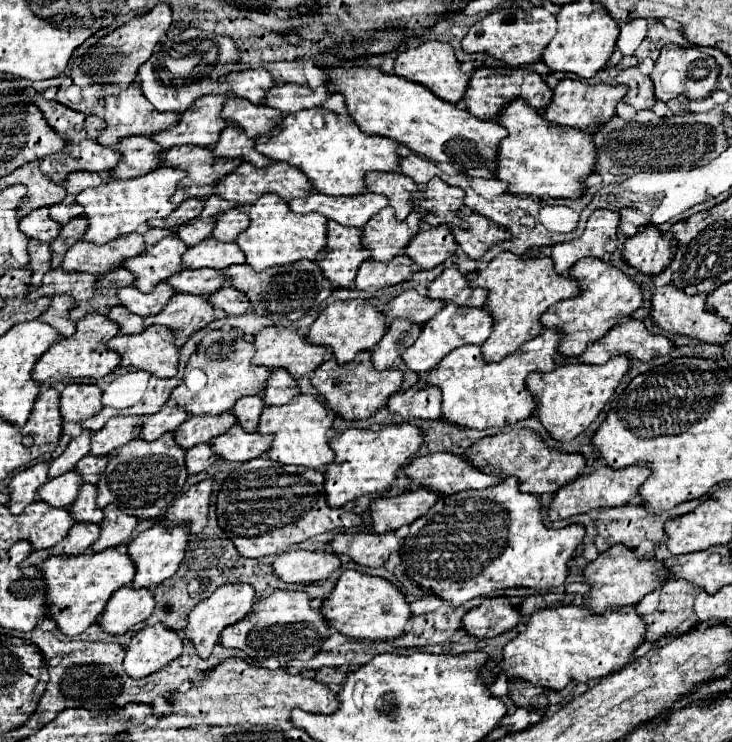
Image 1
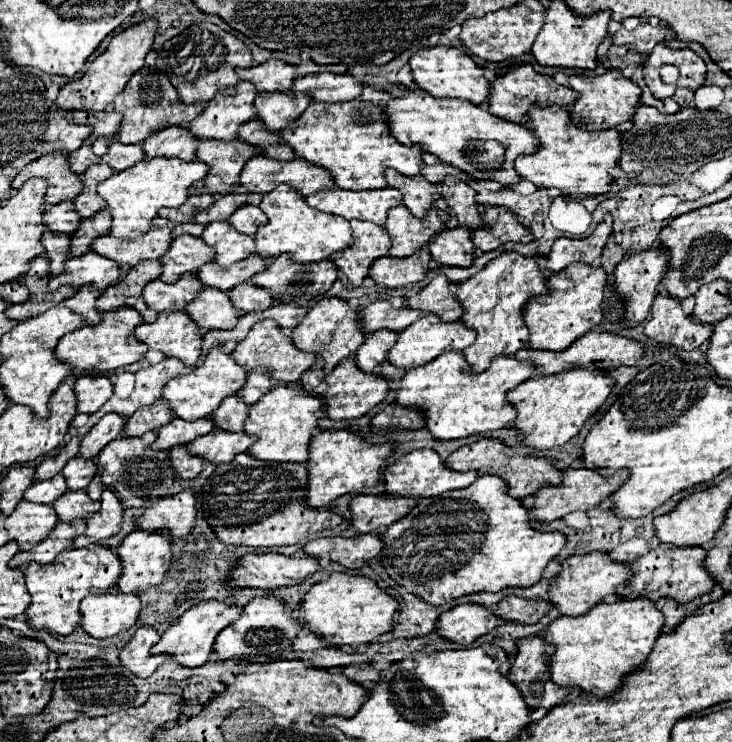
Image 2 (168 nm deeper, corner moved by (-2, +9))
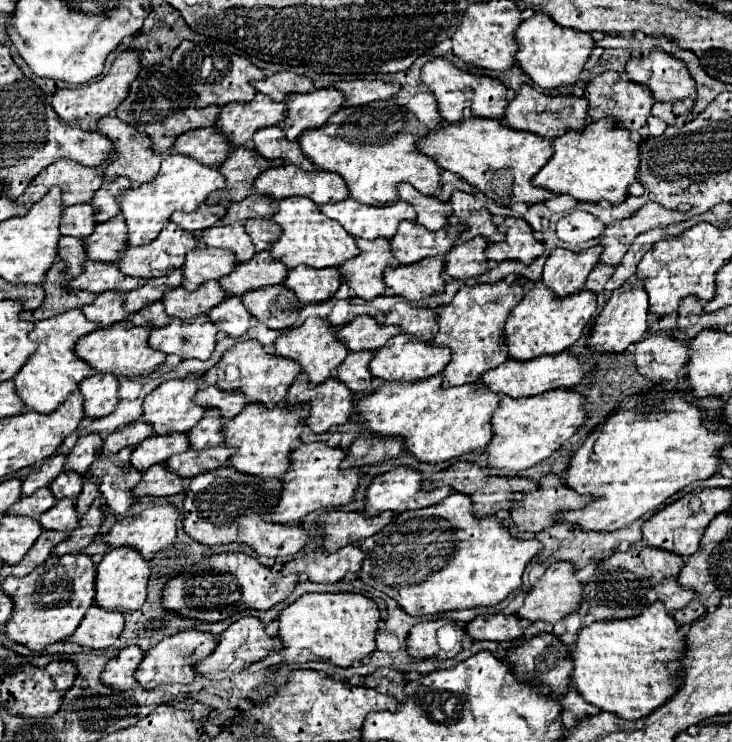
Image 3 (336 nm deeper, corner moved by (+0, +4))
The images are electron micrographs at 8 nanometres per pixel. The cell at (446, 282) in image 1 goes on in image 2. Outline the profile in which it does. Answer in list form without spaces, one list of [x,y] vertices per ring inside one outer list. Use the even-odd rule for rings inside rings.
[[[437,275],[425,289],[421,289],[419,295],[411,293],[405,303],[407,309],[419,309],[423,313],[433,313],[439,317],[441,323],[457,321],[461,315],[461,303],[455,301],[455,297],[449,291],[449,281],[445,275]]]

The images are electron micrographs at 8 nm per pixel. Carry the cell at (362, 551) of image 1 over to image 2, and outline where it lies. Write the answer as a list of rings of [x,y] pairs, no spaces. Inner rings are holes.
[[[355,535],[355,537],[325,537],[313,539],[303,547],[305,555],[311,557],[329,557],[331,561],[347,567],[359,569],[369,559],[377,557],[381,551],[381,537],[379,535]]]

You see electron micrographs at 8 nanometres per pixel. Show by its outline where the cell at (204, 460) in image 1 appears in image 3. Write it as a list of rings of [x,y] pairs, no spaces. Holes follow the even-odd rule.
[[[155,464],[143,472],[143,480],[133,490],[133,494],[137,498],[171,496],[171,494],[179,494],[181,490],[183,490],[183,478],[179,478],[175,472],[167,470],[165,464]]]

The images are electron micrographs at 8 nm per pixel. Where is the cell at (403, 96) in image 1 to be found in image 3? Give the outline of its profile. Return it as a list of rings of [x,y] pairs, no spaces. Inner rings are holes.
[[[463,114],[463,118],[455,124],[443,124],[435,130],[429,130],[417,142],[417,150],[421,154],[431,156],[443,170],[459,174],[465,182],[475,186],[479,192],[483,192],[497,204],[503,206],[509,206],[513,202],[535,204],[553,196],[543,188],[531,186],[531,178],[553,156],[551,142],[531,132],[511,130],[499,120],[471,118],[471,114]],[[505,168],[511,172],[503,172]]]

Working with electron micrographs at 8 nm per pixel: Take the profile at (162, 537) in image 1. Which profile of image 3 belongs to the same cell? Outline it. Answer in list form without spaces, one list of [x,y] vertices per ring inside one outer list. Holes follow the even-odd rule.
[[[129,546],[111,548],[105,558],[97,564],[95,604],[105,610],[139,610],[147,598],[147,582],[151,576],[149,570],[149,560],[145,560],[141,554],[135,554],[135,550],[129,550]]]

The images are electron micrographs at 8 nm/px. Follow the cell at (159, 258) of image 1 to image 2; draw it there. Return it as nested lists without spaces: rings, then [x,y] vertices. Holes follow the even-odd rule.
[[[181,235],[173,239],[171,249],[161,257],[163,275],[161,281],[175,283],[183,273],[195,273],[205,263],[215,261],[215,251],[199,237]]]

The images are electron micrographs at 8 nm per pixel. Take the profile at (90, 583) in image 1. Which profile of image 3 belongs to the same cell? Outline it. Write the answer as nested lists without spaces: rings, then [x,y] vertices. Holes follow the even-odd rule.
[[[67,554],[51,556],[25,578],[7,576],[1,582],[1,590],[7,590],[15,602],[13,616],[5,628],[7,636],[35,652],[41,652],[45,646],[71,636],[83,620],[87,608],[95,602],[95,574],[97,564],[91,556]]]

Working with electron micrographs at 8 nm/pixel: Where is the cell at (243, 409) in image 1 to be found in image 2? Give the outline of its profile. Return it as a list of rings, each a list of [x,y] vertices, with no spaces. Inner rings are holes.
[[[231,395],[227,397],[213,413],[211,419],[215,423],[215,427],[223,429],[223,431],[231,431],[231,433],[241,433],[243,431],[243,423],[247,417],[249,405],[245,405],[245,401],[241,401],[241,397]]]

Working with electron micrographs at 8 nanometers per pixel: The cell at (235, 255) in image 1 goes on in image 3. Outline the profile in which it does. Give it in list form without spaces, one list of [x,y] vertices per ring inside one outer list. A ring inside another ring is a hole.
[[[243,222],[207,228],[207,230],[203,230],[203,242],[211,248],[231,250],[239,258],[239,262],[247,262],[255,254],[255,248],[253,248],[251,238],[247,236],[247,232],[243,228]]]

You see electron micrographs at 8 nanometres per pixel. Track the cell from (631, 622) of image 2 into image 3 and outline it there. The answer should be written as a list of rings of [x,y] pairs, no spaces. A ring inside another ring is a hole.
[[[653,602],[635,618],[593,622],[579,630],[571,650],[573,672],[569,684],[599,710],[637,720],[667,702],[679,686],[679,652],[683,634],[665,610],[663,602]]]

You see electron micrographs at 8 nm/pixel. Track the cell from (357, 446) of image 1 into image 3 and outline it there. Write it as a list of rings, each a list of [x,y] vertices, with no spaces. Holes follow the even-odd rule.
[[[311,442],[311,444],[301,444],[291,452],[293,466],[291,470],[283,476],[283,492],[281,492],[281,502],[271,514],[271,520],[281,520],[283,524],[293,524],[307,516],[309,512],[321,510],[321,508],[335,508],[335,506],[345,506],[353,500],[359,482],[363,478],[361,468],[341,468],[341,462],[345,458],[345,452],[335,446],[327,446],[325,442]]]

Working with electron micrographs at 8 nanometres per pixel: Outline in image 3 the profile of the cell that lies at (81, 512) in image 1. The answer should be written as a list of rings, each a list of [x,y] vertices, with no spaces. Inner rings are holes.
[[[57,500],[57,504],[43,512],[39,516],[39,522],[45,530],[63,530],[63,532],[73,532],[75,526],[79,526],[79,516],[73,500]]]

